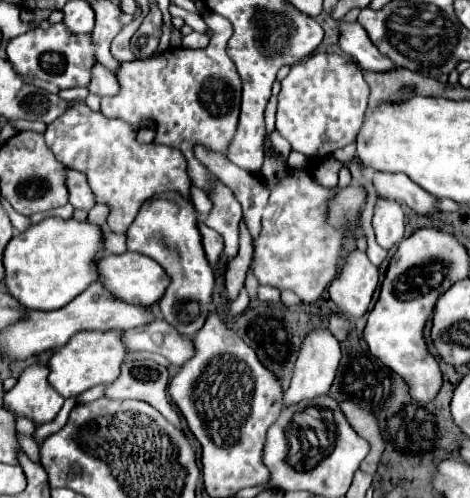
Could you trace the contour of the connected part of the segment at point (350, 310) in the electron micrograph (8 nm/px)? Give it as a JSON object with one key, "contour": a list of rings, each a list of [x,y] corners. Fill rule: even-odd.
{"contour":[[[356,249],[346,257],[344,267],[328,287],[328,293],[338,311],[352,319],[360,319],[368,311],[376,287],[378,269],[370,263],[366,253]]]}

